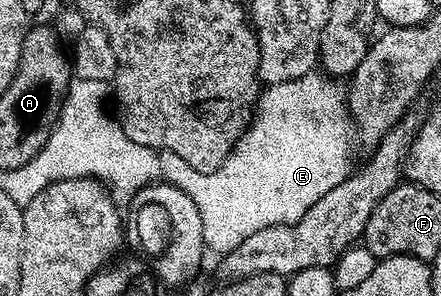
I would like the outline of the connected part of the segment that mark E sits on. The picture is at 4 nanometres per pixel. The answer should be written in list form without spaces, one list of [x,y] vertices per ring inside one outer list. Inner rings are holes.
[[[313,72],[286,84],[267,87],[261,93],[251,126],[236,141],[235,150],[217,170],[195,170],[186,164],[186,160],[182,160],[182,156],[162,150],[159,151],[160,178],[186,192],[186,196],[198,204],[205,247],[211,253],[213,250],[216,256],[223,256],[238,248],[246,236],[262,232],[262,228],[290,224],[306,216],[309,208],[318,204],[330,188],[342,184],[348,177],[352,142],[354,146],[354,127],[348,116],[345,87],[323,73]]]

